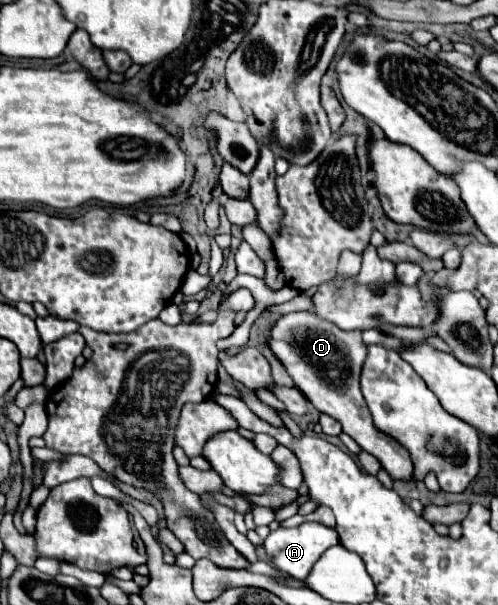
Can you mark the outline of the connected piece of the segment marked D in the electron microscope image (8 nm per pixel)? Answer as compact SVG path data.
M293 312L281 316L267 338L271 350L285 364L295 386L313 402L319 412L329 414L331 418L341 422L343 432L349 434L365 452L373 454L391 474L391 478L405 482L413 480L415 468L407 448L373 426L371 412L367 410L367 404L359 390L359 370L367 356L367 346L359 342L359 332L339 330L337 326L331 326L331 322L315 318L315 314L311 312Z

